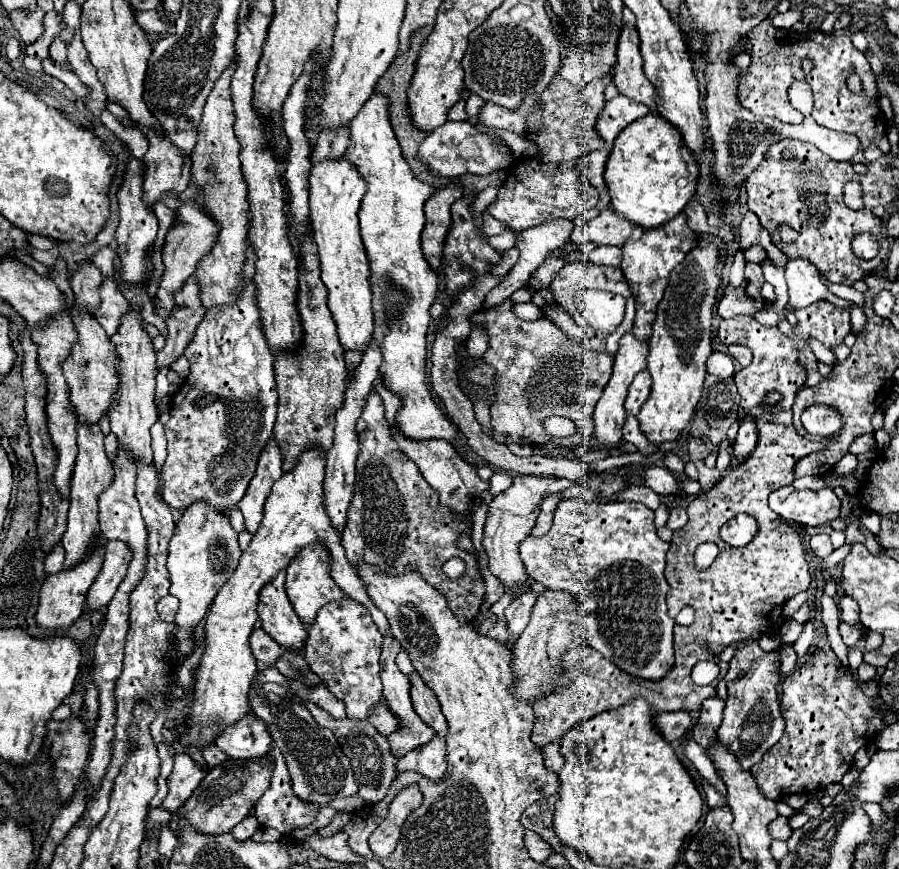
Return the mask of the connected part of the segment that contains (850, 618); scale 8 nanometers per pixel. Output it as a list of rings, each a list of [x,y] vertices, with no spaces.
[[[847,595],[841,599],[841,613],[843,613],[843,621],[859,623],[859,607]]]

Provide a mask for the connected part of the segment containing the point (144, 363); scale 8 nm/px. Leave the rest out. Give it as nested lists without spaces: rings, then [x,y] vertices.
[[[139,311],[125,313],[119,331],[111,337],[117,351],[117,375],[119,385],[115,389],[115,397],[111,401],[109,419],[111,419],[111,431],[117,435],[119,443],[127,447],[135,461],[153,461],[153,449],[151,449],[151,435],[149,429],[157,421],[155,411],[155,349],[149,339],[149,335],[141,329],[141,315]]]

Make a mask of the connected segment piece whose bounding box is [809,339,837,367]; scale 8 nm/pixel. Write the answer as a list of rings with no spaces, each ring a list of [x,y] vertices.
[[[810,339],[809,345],[810,345],[813,353],[817,357],[817,360],[819,360],[831,367],[834,366],[837,359],[830,349],[826,348],[823,344],[819,343],[819,341],[817,341],[815,339]]]

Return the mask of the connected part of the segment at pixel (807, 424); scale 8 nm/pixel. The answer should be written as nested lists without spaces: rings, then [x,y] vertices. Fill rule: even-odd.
[[[827,405],[809,407],[803,413],[803,427],[809,435],[815,437],[833,437],[835,431],[841,431],[843,419],[839,417],[837,409],[831,409]]]

